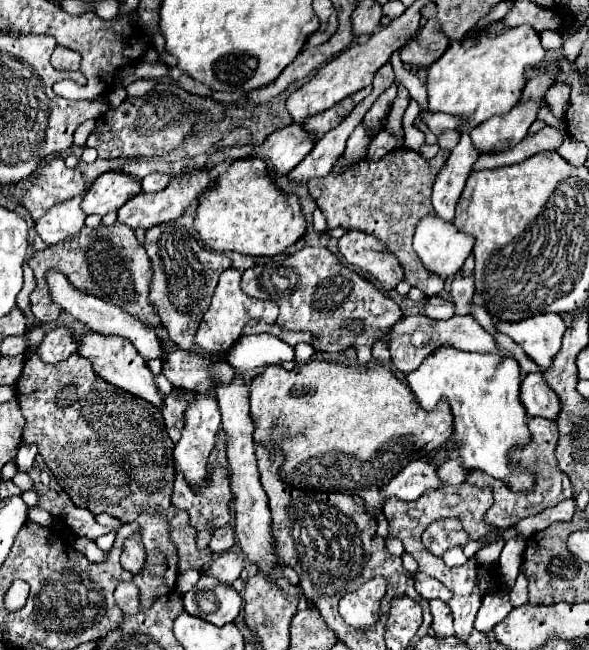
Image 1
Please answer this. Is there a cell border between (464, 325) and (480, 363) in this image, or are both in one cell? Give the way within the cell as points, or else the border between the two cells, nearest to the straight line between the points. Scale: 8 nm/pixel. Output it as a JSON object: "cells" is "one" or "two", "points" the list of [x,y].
{"cells":"two","points":[[422,365],[423,360],[431,352],[446,345],[455,346],[456,349],[469,352],[493,353],[500,354],[500,357],[512,357]]}

